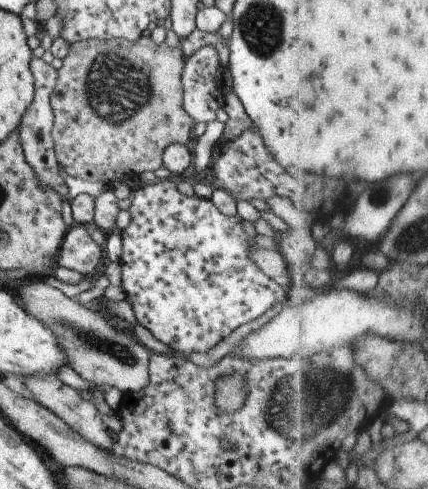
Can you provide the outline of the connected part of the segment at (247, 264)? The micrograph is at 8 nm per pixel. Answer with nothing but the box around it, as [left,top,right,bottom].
[119,179,287,357]

